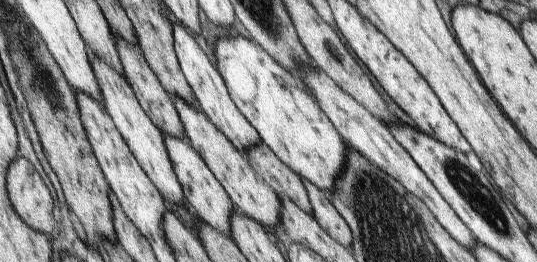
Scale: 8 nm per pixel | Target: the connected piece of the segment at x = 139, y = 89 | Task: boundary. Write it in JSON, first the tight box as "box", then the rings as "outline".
{"box":[117,38,186,139],"outline":[[[117,38],[117,42],[125,66],[125,71],[127,72],[125,76],[127,76],[129,83],[132,84],[145,111],[152,116],[153,123],[156,124],[161,132],[167,134],[167,136],[186,139],[184,124],[180,119],[180,116],[177,116],[178,111],[175,110],[173,102],[169,100],[169,94],[165,92],[166,88],[160,82],[159,76],[153,71],[153,68],[151,67],[151,64],[149,64],[139,43],[133,44],[129,42],[129,40],[125,40],[125,38]]]}

